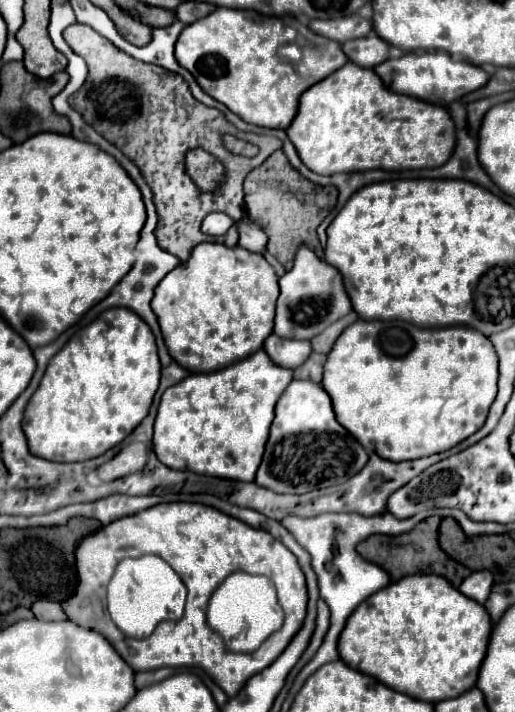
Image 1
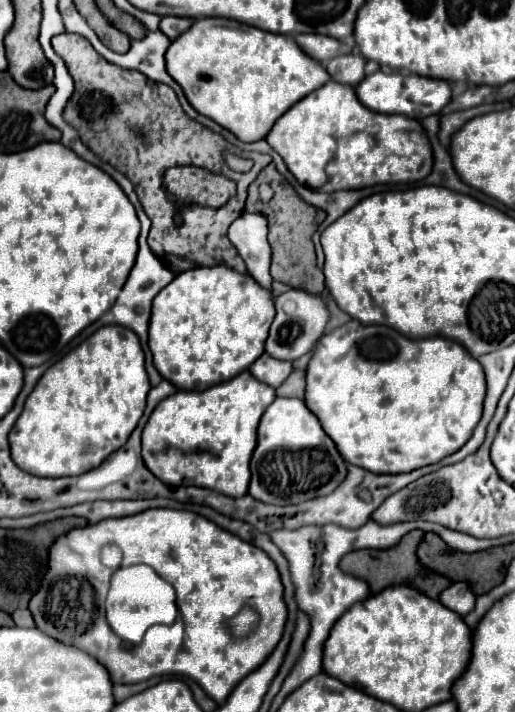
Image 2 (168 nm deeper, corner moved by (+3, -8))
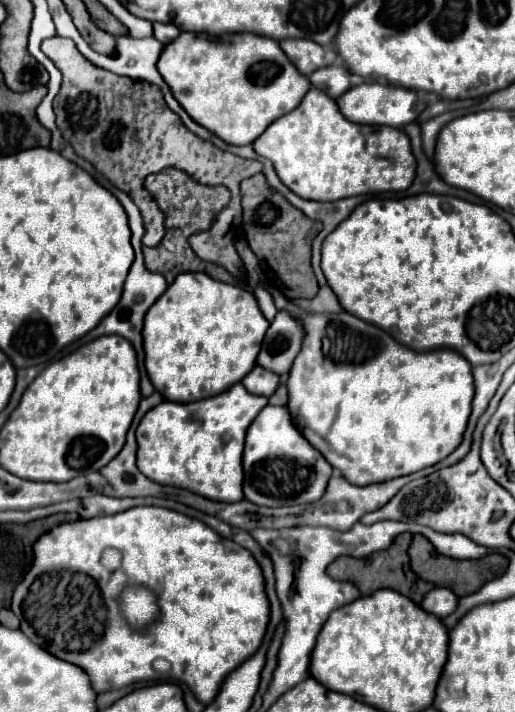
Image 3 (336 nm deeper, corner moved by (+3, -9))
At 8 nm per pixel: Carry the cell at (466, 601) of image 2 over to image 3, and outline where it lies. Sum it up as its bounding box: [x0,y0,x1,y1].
[420,587,458,617]

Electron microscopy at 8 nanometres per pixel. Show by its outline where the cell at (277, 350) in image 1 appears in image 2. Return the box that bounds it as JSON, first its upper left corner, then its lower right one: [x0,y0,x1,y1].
[250,354,292,388]

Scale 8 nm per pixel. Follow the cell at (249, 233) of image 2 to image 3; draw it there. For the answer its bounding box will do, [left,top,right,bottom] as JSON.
[254,287,276,321]

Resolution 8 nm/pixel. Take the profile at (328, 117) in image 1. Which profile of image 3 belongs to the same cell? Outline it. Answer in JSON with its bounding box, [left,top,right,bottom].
[252,89,416,201]

